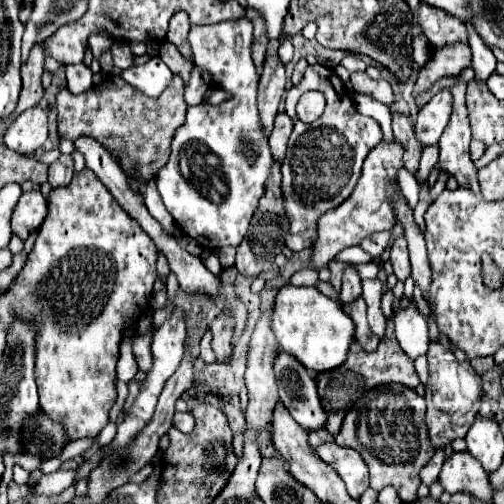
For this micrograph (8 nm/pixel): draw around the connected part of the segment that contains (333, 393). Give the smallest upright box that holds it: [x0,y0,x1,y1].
[317,335,419,435]

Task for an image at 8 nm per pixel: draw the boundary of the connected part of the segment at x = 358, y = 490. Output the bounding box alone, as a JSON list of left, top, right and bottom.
[317,443,369,499]

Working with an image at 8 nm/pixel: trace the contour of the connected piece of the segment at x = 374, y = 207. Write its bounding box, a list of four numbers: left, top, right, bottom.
[311,141,403,271]

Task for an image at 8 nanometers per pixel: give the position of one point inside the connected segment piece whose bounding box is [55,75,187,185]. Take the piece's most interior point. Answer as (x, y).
(137, 130)

